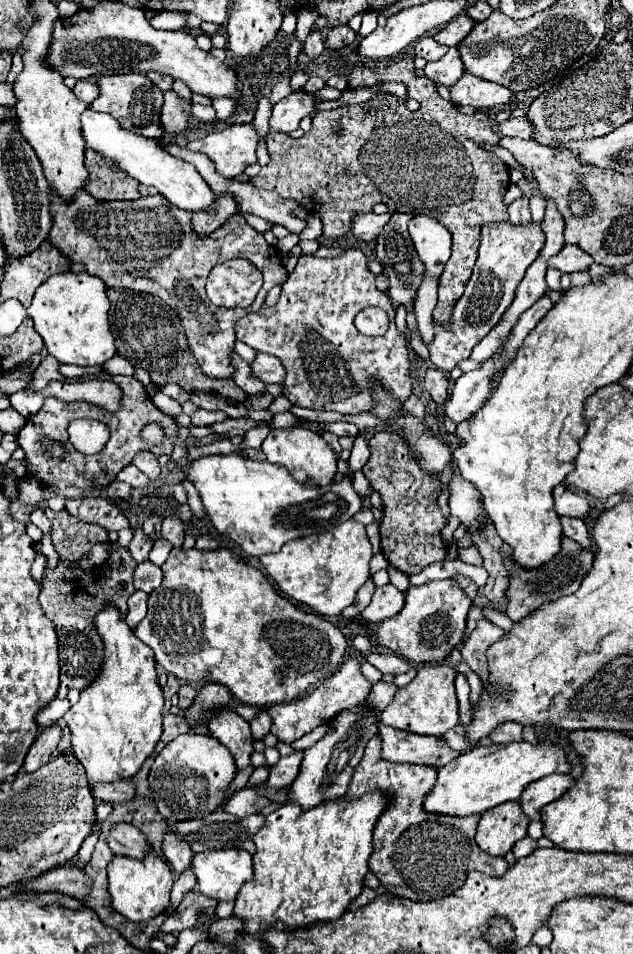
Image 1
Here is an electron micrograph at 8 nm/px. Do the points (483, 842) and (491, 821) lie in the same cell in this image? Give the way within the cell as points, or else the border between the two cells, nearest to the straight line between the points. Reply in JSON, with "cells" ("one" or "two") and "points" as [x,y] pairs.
{"cells":"one","points":[[482,836]]}

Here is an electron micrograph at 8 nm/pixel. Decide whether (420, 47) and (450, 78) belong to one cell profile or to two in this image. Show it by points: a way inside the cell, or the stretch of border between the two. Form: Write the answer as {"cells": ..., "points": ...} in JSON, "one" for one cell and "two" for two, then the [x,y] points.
{"cells":"two","points":[[427,62],[439,61],[442,57],[444,57],[444,55],[446,55],[449,46]]}

